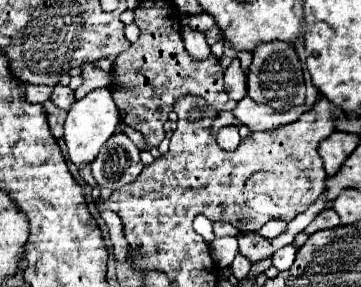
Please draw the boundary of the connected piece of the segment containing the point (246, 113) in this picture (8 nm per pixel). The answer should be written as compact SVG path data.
M246 96L234 108L234 116L242 124L246 124L252 132L258 132L258 130L276 130L280 126L286 126L286 124L298 120L298 116L304 114L306 110L310 110L310 108L302 106L302 108L290 108L290 110L278 112L266 104L256 104Z

